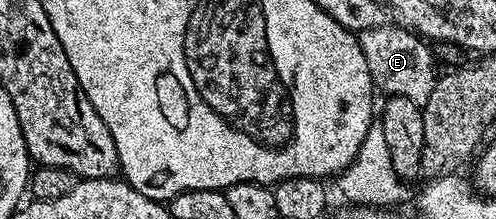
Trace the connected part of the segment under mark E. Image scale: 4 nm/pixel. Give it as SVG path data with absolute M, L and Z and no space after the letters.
M381 23L359 30L358 36L362 55L366 55L366 67L370 67L373 86L388 97L405 97L423 107L426 99L430 99L430 91L434 91L438 76L438 61L429 42L395 23Z

